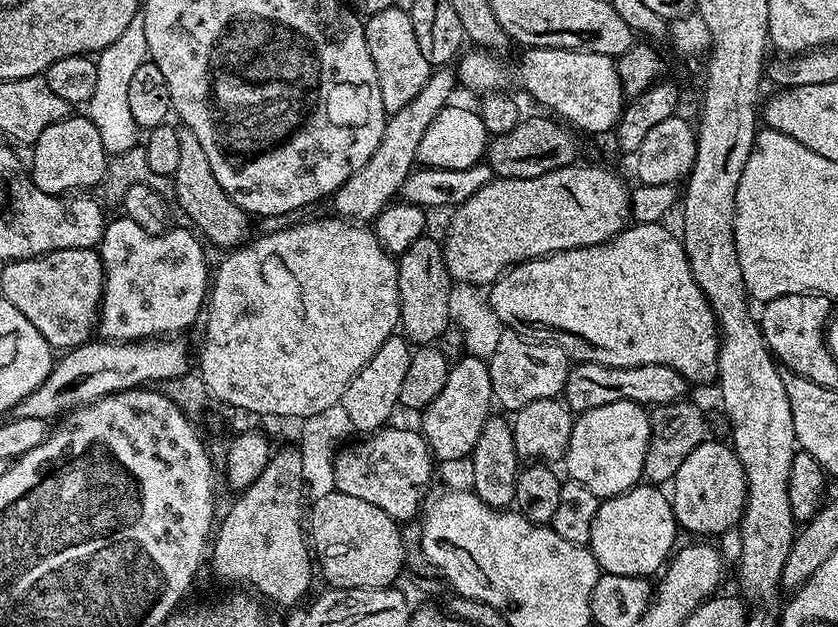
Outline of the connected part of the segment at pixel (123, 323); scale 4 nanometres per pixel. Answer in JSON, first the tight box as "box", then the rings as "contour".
{"box":[98,216,210,342],"contour":[[[117,216],[117,220],[109,219],[105,223],[98,245],[100,264],[104,267],[104,291],[98,313],[99,335],[113,342],[131,342],[180,334],[183,328],[195,322],[199,312],[201,315],[210,291],[210,264],[208,268],[208,260],[204,257],[205,245],[192,230],[187,232],[184,228],[173,226],[162,234],[151,236],[128,216]]]}

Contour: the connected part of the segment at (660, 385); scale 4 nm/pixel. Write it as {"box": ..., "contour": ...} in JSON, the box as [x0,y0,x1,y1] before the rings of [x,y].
{"box":[562,362,689,414],"contour":[[[580,362],[569,371],[562,399],[573,413],[579,414],[594,406],[604,406],[615,400],[633,400],[636,404],[655,406],[672,404],[685,395],[689,381],[678,369],[666,364],[642,364],[637,368],[608,368],[605,364]]]}

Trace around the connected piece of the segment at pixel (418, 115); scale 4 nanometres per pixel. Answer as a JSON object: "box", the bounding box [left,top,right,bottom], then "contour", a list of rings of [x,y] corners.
{"box":[330,71,458,222],"contour":[[[433,71],[424,89],[406,106],[402,106],[402,110],[391,113],[385,119],[382,142],[378,142],[378,150],[374,150],[367,162],[330,196],[330,201],[336,207],[337,217],[351,218],[356,222],[372,222],[380,211],[393,203],[392,195],[401,191],[404,180],[417,163],[418,142],[422,142],[426,126],[430,126],[433,118],[451,101],[448,99],[455,88],[458,88],[458,80],[451,71]]]}

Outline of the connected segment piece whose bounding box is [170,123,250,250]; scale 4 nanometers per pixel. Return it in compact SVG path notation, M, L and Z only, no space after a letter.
M181 123L176 128L176 133L180 157L178 157L178 170L170 177L170 184L176 187L175 203L178 208L180 203L181 210L196 223L195 231L209 245L217 244L218 247L224 248L223 250L241 247L249 239L249 213L244 212L242 206L234 203L226 194L226 190L222 190L222 186L218 186L218 178L214 178L214 170L210 170L206 150L202 150L202 142L198 142L194 130L190 130L190 126Z

